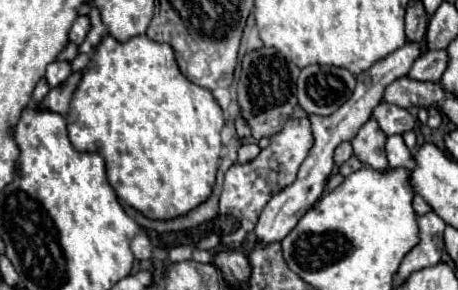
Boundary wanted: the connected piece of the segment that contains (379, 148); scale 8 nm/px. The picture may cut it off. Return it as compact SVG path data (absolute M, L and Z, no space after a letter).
M369 120L359 128L357 136L351 142L353 154L357 156L357 160L361 160L363 166L371 166L373 170L385 172L389 170L387 156L385 156L385 138L387 136L379 130L377 122Z

